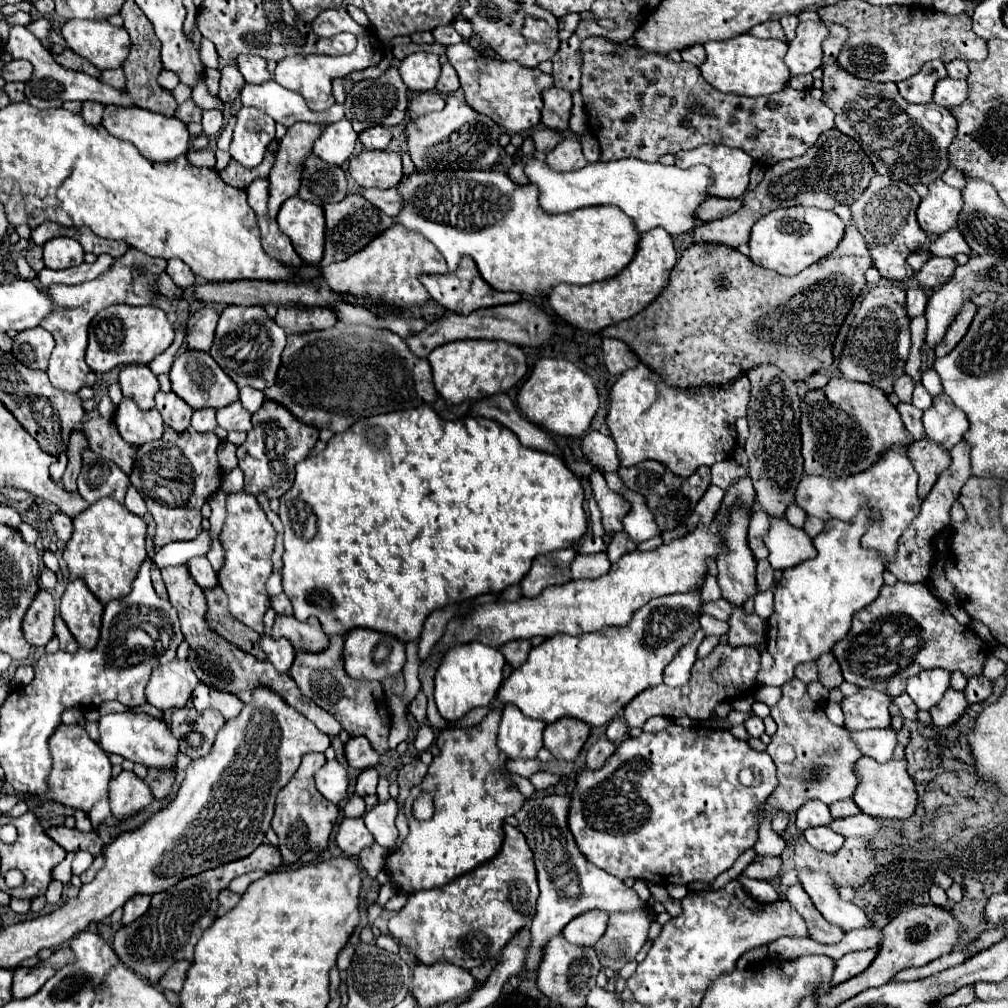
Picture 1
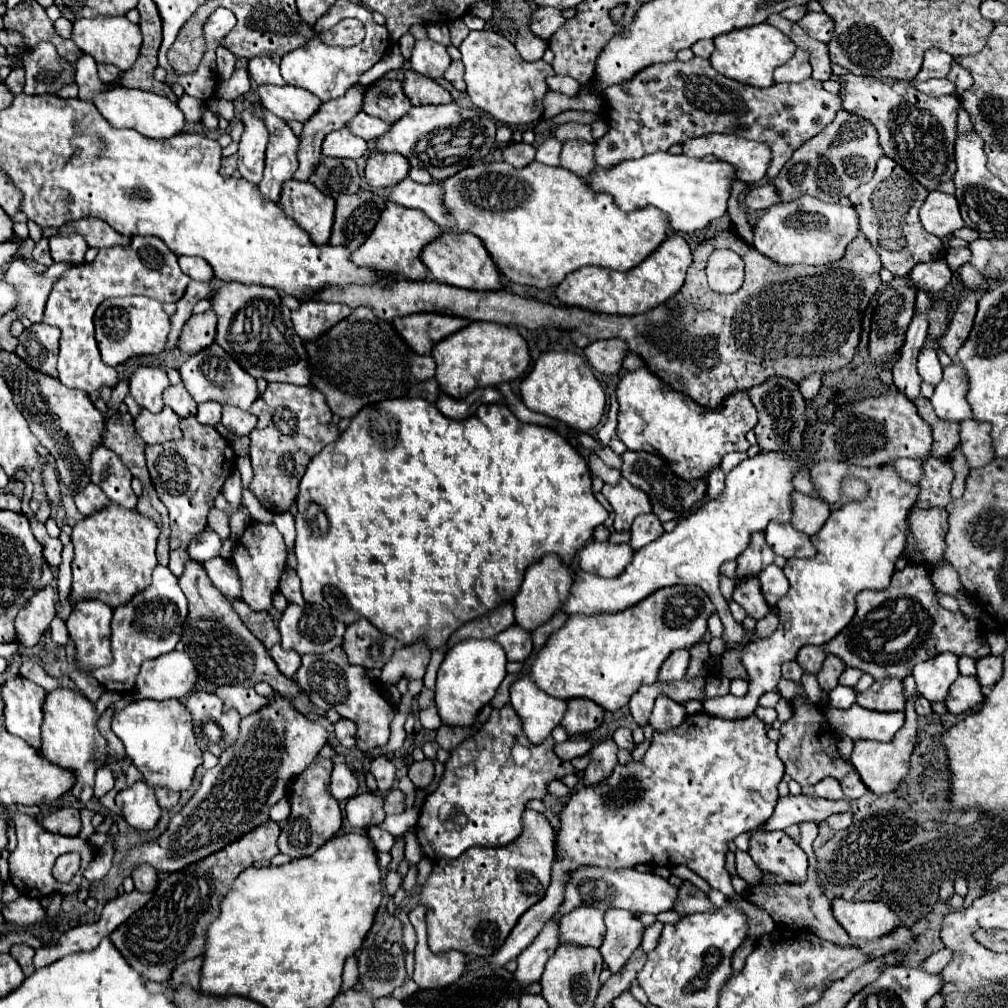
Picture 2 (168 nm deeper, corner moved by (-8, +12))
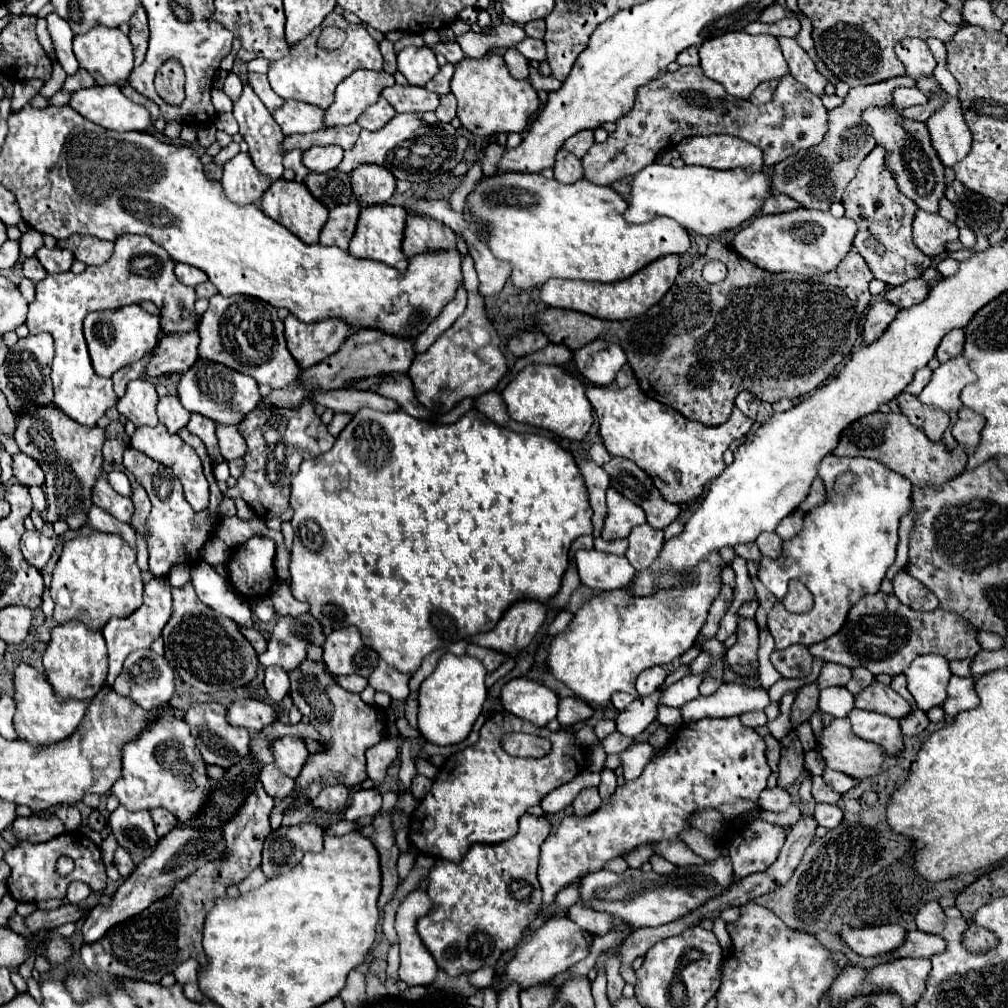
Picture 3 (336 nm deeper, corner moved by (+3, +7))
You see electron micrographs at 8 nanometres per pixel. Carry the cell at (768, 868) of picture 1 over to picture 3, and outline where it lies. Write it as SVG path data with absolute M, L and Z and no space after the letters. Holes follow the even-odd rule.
M754 821L742 831L730 833L730 861L736 877L748 877L758 871L766 871L780 853L780 847L786 841L786 833L778 825L770 825L766 821Z

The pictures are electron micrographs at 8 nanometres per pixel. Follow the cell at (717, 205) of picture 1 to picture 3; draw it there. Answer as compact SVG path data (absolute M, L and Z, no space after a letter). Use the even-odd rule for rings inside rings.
M772 195L764 201L762 205L762 213L784 213L784 211L792 211L800 207L794 199L790 199L788 195Z

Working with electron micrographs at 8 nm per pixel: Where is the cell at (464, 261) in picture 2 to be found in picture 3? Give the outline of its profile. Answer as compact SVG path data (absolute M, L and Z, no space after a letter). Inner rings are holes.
M408 215L402 243L406 257L452 249L456 249L456 233L452 233L442 223L436 223L434 219L416 219L414 215Z

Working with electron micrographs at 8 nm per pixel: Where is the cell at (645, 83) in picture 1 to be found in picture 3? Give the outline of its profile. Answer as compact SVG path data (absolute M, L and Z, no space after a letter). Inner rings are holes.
M680 67L676 73L666 73L658 79L652 79L650 83L638 87L634 107L632 107L632 111L628 111L626 115L622 115L616 121L616 131L612 131L604 143L594 143L588 149L588 153L582 157L584 179L588 179L596 185L610 187L612 183L616 183L624 177L630 177L634 171L640 171L640 167L654 163L658 153L664 151L666 147L678 145L682 139L694 137L694 135L738 137L746 143L760 147L764 151L764 165L772 167L772 165L784 161L786 157L798 153L800 149L808 149L808 147L814 147L816 143L820 143L826 133L826 117L828 117L828 109L824 107L822 99L818 95L814 95L812 91L808 91L802 83L796 83L796 79L792 79L790 73L782 77L782 83L776 87L774 99L770 103L754 105L748 99L738 99L738 97L726 93L726 89L720 83L704 77L704 71L700 67Z

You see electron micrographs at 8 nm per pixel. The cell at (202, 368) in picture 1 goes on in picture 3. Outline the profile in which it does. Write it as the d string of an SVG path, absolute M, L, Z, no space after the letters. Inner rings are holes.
M198 359L186 373L182 373L178 383L178 399L190 413L206 415L216 423L238 425L248 411L256 409L256 403L260 403L262 397L258 393L258 383L252 377L240 375L220 363Z

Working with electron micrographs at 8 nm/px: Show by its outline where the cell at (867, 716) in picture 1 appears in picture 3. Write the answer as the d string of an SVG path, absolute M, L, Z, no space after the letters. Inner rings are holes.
M872 681L864 691L856 695L856 707L864 711L876 711L902 719L910 713L910 705L890 687L880 681Z

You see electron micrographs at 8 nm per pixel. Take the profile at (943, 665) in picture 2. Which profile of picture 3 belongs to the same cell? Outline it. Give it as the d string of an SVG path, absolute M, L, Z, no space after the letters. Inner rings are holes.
M920 655L920 659L914 659L904 675L908 679L908 691L912 693L918 709L928 711L944 703L946 685L952 675L944 657Z

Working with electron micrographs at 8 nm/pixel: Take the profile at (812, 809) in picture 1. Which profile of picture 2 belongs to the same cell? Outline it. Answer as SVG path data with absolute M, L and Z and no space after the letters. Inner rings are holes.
M825 778L825 780L821 780L819 784L813 786L813 792L815 792L817 796L829 798L829 800L839 800L839 798L843 798L843 790L841 790L841 786L839 786L839 780L835 780L835 778Z

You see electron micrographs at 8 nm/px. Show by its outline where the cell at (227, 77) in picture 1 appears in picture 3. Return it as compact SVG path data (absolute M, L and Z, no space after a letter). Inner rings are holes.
M228 73L226 81L224 81L224 93L226 93L232 101L236 101L236 99L240 97L242 87L244 87L244 85L242 85L240 77L238 77L238 75L234 75L234 73Z

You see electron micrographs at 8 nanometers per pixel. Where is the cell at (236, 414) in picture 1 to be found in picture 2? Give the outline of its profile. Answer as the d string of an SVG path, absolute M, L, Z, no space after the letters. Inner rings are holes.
M225 404L223 406L223 426L235 436L249 436L251 430L257 426L257 418L251 412Z

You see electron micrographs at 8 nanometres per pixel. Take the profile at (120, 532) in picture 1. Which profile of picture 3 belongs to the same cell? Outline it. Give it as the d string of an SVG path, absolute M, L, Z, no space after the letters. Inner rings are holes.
M94 531L92 535L76 535L64 543L50 585L56 623L62 625L80 619L90 629L100 631L110 617L124 617L138 609L142 593L144 583L136 565L136 547L130 547L120 535Z

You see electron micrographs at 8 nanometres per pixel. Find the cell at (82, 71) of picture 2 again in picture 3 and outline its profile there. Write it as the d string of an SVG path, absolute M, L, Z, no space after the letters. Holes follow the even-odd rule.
M50 13L46 17L46 21L48 21L48 31L50 31L52 39L54 39L56 55L58 55L58 61L60 61L62 69L68 75L76 73L80 69L80 65L78 65L78 61L76 61L76 57L72 53L72 37L74 37L74 33L72 33L70 25L62 17L58 17L56 13Z

